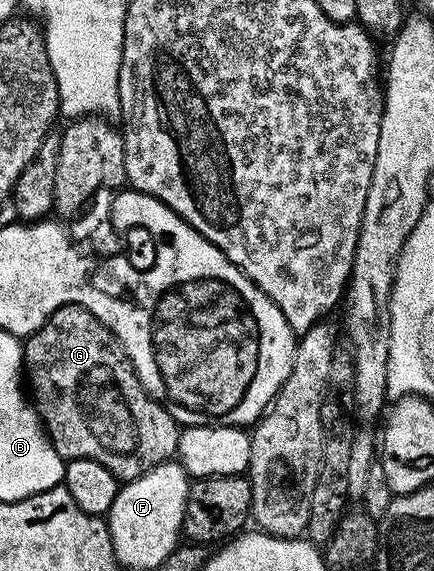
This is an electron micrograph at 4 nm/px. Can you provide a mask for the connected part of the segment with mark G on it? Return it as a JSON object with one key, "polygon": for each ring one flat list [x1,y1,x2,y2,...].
{"polygon":[[67,304,47,317,43,327,38,332,32,332,30,336,26,337,23,359,25,361,26,379,27,376,31,379,31,388,35,391,35,400,33,396,34,407,38,411,40,421,47,435,51,437,51,442,55,445,58,452,67,458,83,457,91,459,93,462,99,462,101,466,107,467,119,482,126,482,136,480,139,476,144,476,156,464,168,463,178,453,181,425,166,407,162,408,153,397,147,396,142,382,135,377,135,368,131,365,131,360,127,357,126,350,119,345,119,339,120,337,112,332,107,325,101,323,90,310,80,308,77,304]]}

